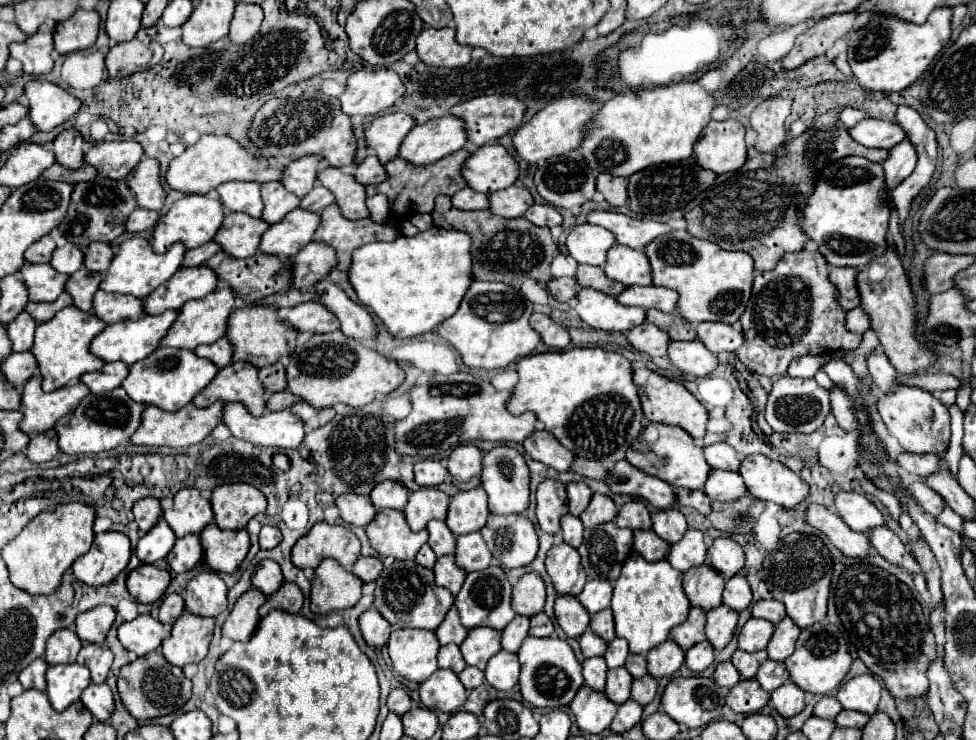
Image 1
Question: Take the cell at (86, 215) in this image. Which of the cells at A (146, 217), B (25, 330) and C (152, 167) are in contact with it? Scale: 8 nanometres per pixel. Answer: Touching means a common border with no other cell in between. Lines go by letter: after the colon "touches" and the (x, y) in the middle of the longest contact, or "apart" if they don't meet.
A: touches (127, 218)
B: apart
C: touches (132, 192)

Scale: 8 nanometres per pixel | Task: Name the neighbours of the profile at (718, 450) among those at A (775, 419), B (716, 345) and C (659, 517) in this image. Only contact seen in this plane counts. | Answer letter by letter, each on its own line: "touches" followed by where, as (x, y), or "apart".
A: apart
B: apart
C: apart

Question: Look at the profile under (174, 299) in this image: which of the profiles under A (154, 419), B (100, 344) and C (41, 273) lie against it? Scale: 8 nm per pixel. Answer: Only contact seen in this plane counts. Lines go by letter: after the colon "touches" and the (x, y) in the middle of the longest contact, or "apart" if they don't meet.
A: apart
B: touches (162, 313)
C: apart

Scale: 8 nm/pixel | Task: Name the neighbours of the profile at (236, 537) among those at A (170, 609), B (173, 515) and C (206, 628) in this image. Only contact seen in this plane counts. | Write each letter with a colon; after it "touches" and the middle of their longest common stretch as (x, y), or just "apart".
A: apart
B: touches (205, 526)
C: apart

